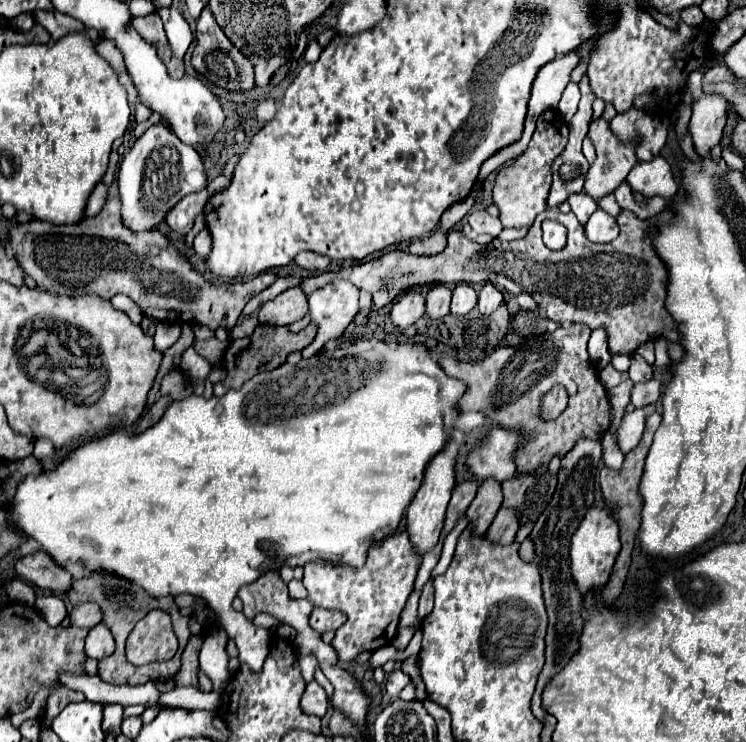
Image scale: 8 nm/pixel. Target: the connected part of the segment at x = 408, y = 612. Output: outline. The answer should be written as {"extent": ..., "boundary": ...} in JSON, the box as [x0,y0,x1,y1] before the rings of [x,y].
{"extent":[399,590,421,630],"boundary":[[[413,590],[409,600],[407,600],[407,604],[405,604],[405,610],[401,612],[399,626],[411,626],[413,630],[419,630],[419,624],[421,624],[421,618],[417,616],[419,598],[421,598],[421,590]]]}

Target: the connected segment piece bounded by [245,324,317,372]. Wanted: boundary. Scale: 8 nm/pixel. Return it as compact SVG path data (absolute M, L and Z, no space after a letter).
M259 324L255 332L249 336L245 350L249 350L257 372L265 368L277 368L287 360L291 352L299 352L307 344L311 344L311 340L315 340L315 332L315 324L309 324L299 334L289 332L287 326Z

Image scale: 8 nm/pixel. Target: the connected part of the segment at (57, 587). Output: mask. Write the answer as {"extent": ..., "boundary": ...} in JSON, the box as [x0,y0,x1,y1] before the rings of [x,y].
{"extent":[15,552,73,594],"boundary":[[[45,552],[27,554],[25,558],[17,560],[15,570],[25,582],[55,594],[67,594],[67,588],[71,588],[73,580],[71,574],[65,568],[59,568]]]}

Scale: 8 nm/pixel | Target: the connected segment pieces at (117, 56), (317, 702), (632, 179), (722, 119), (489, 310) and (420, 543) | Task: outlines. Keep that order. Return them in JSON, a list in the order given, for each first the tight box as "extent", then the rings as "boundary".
[{"extent":[97,40,127,76],"boundary":[[[97,40],[97,52],[99,52],[105,60],[111,62],[111,66],[117,70],[119,76],[127,76],[125,64],[123,64],[123,56],[121,56],[121,52],[113,46],[113,42],[109,42],[109,40]]]},{"extent":[301,680,329,716],"boundary":[[[313,680],[307,684],[305,692],[303,692],[303,700],[301,700],[301,708],[305,714],[315,714],[315,716],[325,716],[327,712],[327,706],[329,706],[329,700],[327,700],[327,694],[325,690]]]},{"extent":[627,156,677,200],"boundary":[[[657,156],[651,162],[639,162],[633,168],[633,174],[627,176],[627,182],[635,192],[643,196],[663,196],[665,200],[677,194],[677,182],[671,170],[671,164]]]},{"extent":[689,94,727,154],"boundary":[[[705,94],[693,104],[689,130],[693,136],[693,146],[699,154],[707,154],[719,144],[727,122],[727,112],[727,100],[719,94]]]},{"extent":[477,284,503,316],"boundary":[[[483,284],[483,288],[479,290],[479,302],[477,302],[477,308],[479,308],[479,312],[483,314],[483,316],[489,316],[489,314],[493,314],[497,308],[499,308],[499,304],[503,302],[503,294],[501,294],[501,290],[495,286],[495,284]]]},{"extent":[407,438,457,554],"boundary":[[[451,438],[447,446],[427,464],[423,484],[417,490],[411,506],[407,508],[407,532],[411,536],[411,542],[415,544],[415,550],[421,554],[431,550],[439,540],[439,532],[445,520],[445,508],[451,500],[451,490],[455,486],[455,458],[457,458],[457,444]]]}]

